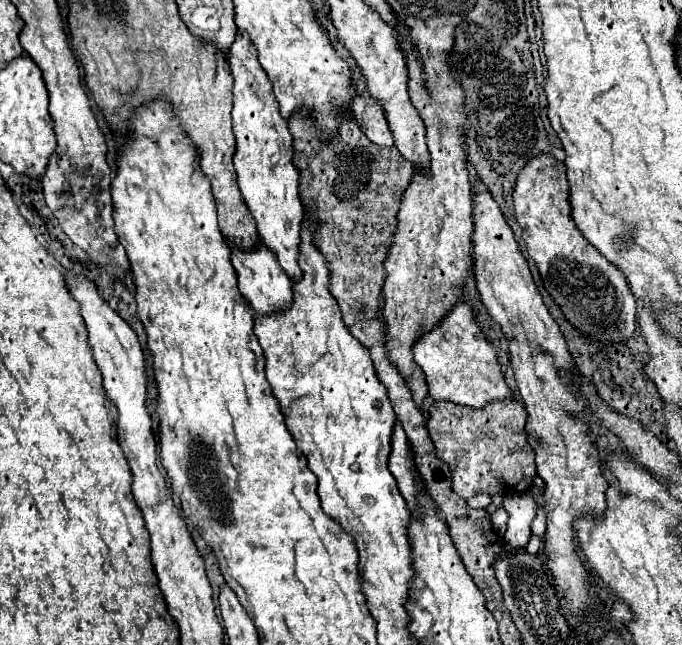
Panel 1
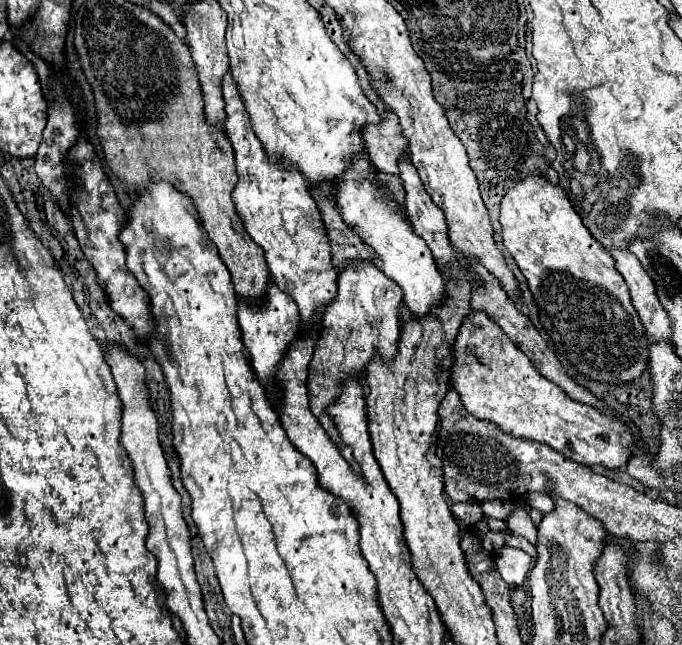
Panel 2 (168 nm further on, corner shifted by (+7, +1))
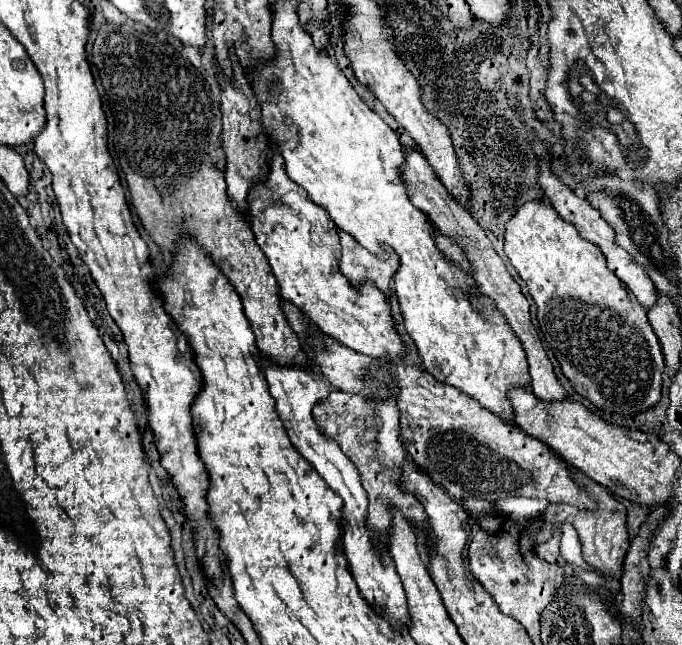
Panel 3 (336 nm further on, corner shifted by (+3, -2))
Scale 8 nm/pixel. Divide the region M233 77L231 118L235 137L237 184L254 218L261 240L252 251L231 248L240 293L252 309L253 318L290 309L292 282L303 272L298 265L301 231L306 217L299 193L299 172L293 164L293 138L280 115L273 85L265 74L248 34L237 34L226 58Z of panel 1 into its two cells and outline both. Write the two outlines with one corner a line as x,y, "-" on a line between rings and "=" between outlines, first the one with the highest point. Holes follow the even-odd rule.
237,34
229,56
226,58
233,77
233,110
231,118
235,137
235,154
233,157
236,169
237,184
246,207
254,218
261,243
276,256
278,264
290,280
299,281
303,272
298,265
300,257
301,231
306,217
299,193
299,172
293,164
293,138
288,129
288,123
280,115
279,105
273,92
273,85
265,74
257,57
257,50
253,49
248,34
=
258,243
252,251
231,248
231,261
237,272
240,293
250,305
254,319
290,309
293,302
292,281
264,244

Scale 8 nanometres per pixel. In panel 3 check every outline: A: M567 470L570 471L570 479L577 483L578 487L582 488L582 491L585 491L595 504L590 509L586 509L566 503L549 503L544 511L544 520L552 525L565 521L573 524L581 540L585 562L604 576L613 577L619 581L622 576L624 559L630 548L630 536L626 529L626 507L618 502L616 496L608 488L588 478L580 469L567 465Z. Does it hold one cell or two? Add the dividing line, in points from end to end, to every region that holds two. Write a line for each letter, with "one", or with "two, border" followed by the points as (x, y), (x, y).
A: one

